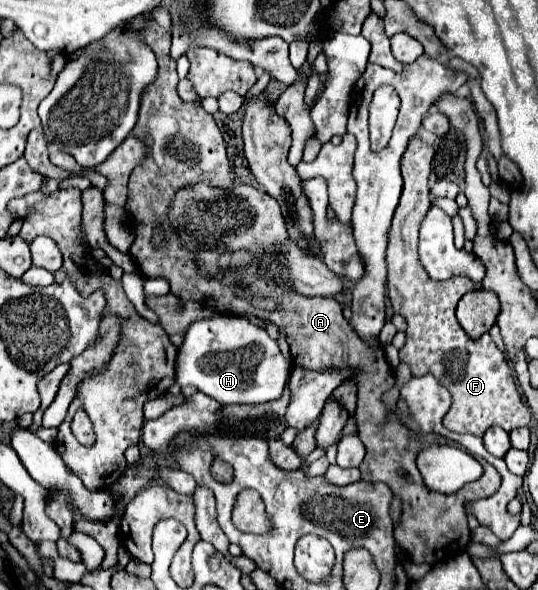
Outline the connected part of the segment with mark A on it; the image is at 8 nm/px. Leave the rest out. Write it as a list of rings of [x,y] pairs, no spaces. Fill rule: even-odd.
[[[264,265],[260,269],[246,269],[240,271],[242,279],[248,283],[248,289],[256,297],[270,297],[278,305],[278,315],[266,315],[272,323],[278,325],[280,331],[286,333],[290,355],[296,365],[310,371],[324,371],[324,369],[358,369],[350,381],[358,387],[358,409],[356,409],[356,425],[358,425],[358,437],[362,439],[366,447],[366,457],[360,465],[362,479],[370,483],[386,483],[396,497],[402,501],[402,517],[398,525],[394,527],[394,539],[400,549],[410,557],[414,563],[428,563],[436,565],[448,557],[454,557],[462,551],[466,551],[470,543],[470,529],[466,521],[464,501],[470,497],[490,497],[500,487],[500,475],[498,471],[482,461],[484,475],[480,481],[468,483],[464,489],[460,489],[456,495],[440,495],[436,491],[430,491],[416,467],[416,453],[432,443],[434,433],[420,435],[408,429],[404,423],[400,423],[392,411],[382,401],[382,395],[394,387],[394,373],[386,361],[384,347],[380,341],[366,343],[358,337],[354,327],[344,319],[342,307],[336,299],[330,297],[304,297],[288,285],[280,285],[280,279],[284,273],[272,273]],[[266,275],[272,275],[274,279],[266,279]]]

